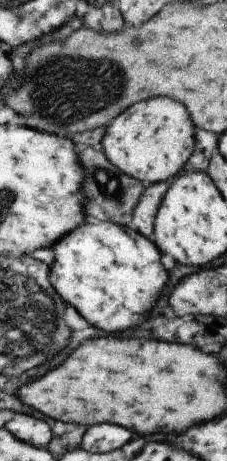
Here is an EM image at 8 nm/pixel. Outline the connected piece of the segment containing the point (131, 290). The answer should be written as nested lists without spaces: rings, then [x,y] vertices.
[[[96,218],[87,220],[74,231],[62,235],[52,247],[49,247],[54,253],[54,263],[49,265],[48,271],[50,285],[54,287],[53,293],[66,304],[72,305],[90,325],[106,333],[138,325],[146,317],[146,311],[156,301],[160,289],[166,283],[166,271],[160,265],[160,253],[152,243],[130,226],[120,227],[108,221],[98,221]]]

